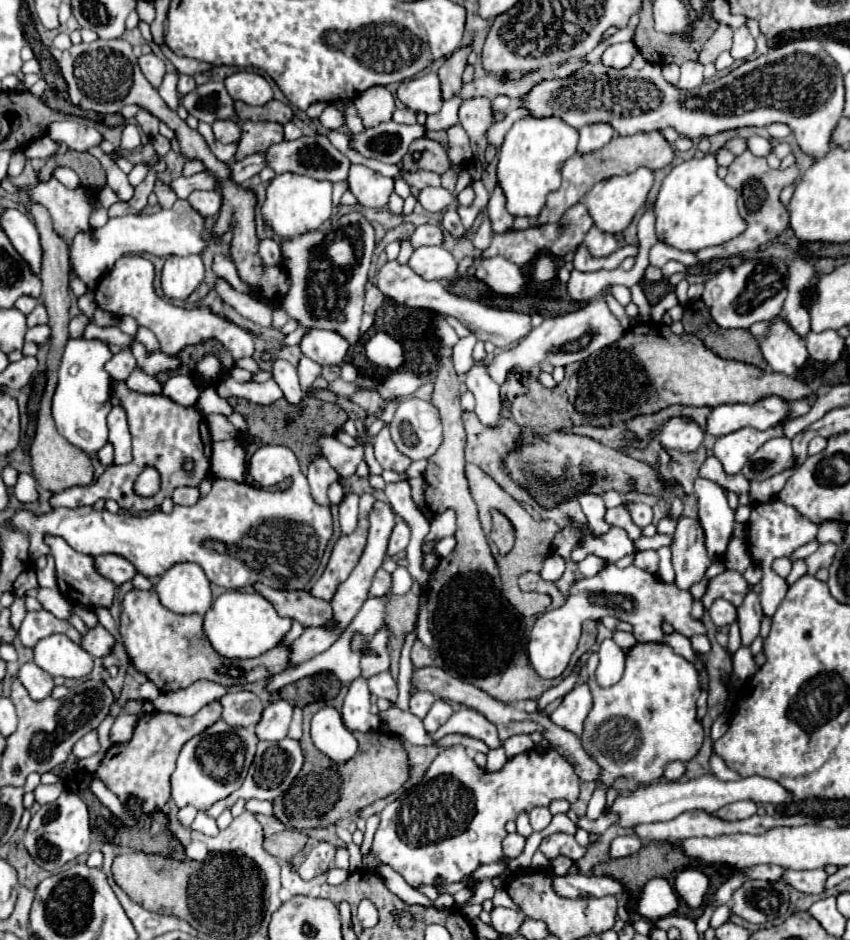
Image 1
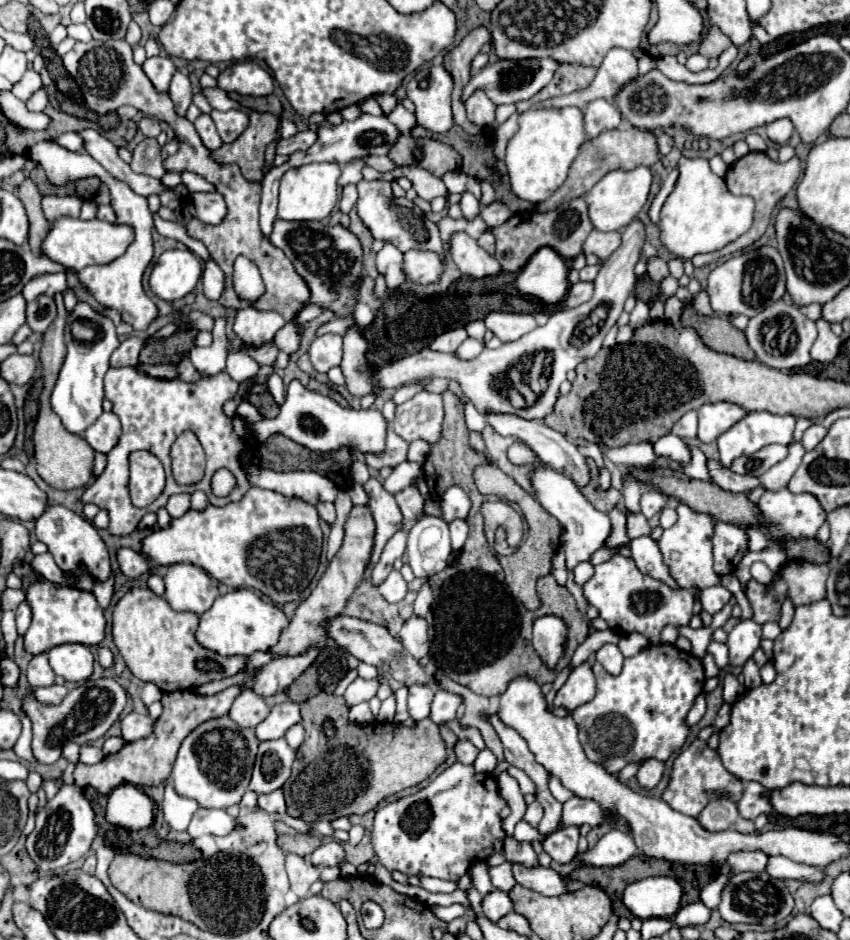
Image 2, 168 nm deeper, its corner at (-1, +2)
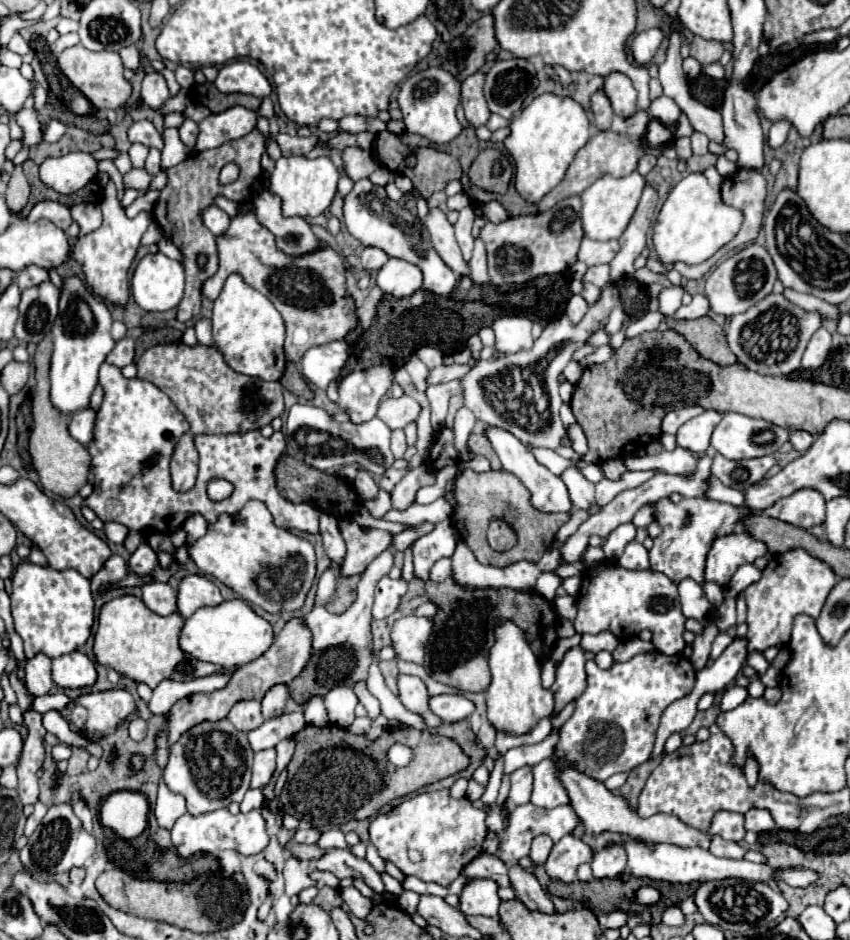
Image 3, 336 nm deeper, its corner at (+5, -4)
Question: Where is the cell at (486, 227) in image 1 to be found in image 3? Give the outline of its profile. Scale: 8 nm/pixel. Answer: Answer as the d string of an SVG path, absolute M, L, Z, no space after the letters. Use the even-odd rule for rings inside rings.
M476 240L474 256L470 260L470 278L474 284L488 284L488 272L486 272L486 248L482 240Z

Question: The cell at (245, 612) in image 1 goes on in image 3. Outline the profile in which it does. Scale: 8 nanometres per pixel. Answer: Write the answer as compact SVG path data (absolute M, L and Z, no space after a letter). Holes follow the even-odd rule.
M230 600L212 608L200 608L190 618L186 618L180 632L180 648L186 654L202 662L222 666L226 670L240 668L260 658L270 648L272 640L272 626L264 618L260 618L244 600Z

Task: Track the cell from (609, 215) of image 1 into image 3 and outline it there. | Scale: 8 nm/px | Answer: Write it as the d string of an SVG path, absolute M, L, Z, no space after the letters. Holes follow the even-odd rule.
M632 172L632 174L622 176L622 178L602 176L590 188L586 188L580 194L582 196L582 230L584 230L584 236L592 238L592 240L620 238L622 232L626 230L636 206L638 206L644 184L646 184L646 180L638 172Z

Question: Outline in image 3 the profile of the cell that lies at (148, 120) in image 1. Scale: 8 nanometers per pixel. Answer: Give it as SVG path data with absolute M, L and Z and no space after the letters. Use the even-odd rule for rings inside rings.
M148 120L134 122L134 124L128 128L128 140L130 140L130 142L146 144L148 148L158 148L158 150L162 150L162 146L164 146L162 136L156 132L154 124L148 122Z

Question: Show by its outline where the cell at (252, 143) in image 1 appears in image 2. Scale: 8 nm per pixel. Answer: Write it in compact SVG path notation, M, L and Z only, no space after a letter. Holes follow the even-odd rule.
M250 114L250 124L242 132L242 136L222 148L214 150L212 156L222 164L238 164L244 178L250 182L262 180L262 164L264 150L270 142L278 138L278 118L272 114Z

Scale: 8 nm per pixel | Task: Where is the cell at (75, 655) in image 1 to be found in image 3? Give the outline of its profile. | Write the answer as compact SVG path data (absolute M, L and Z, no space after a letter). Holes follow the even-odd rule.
M72 652L52 660L52 680L60 688L84 688L96 682L94 662L82 652Z

